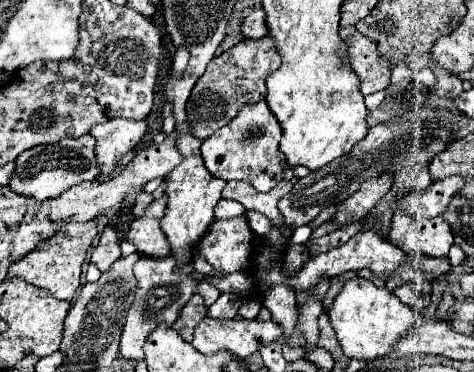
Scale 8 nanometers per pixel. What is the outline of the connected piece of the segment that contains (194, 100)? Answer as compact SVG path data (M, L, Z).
M272 37L262 39L244 39L238 45L230 47L206 67L206 73L198 79L188 99L186 111L192 125L192 133L198 139L208 139L214 131L230 123L244 105L258 103L266 99L266 77L280 67L282 59Z

